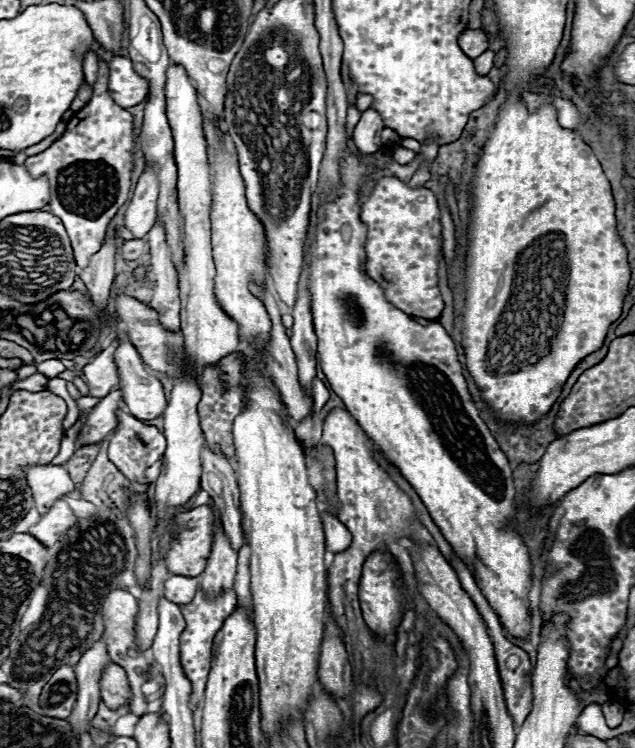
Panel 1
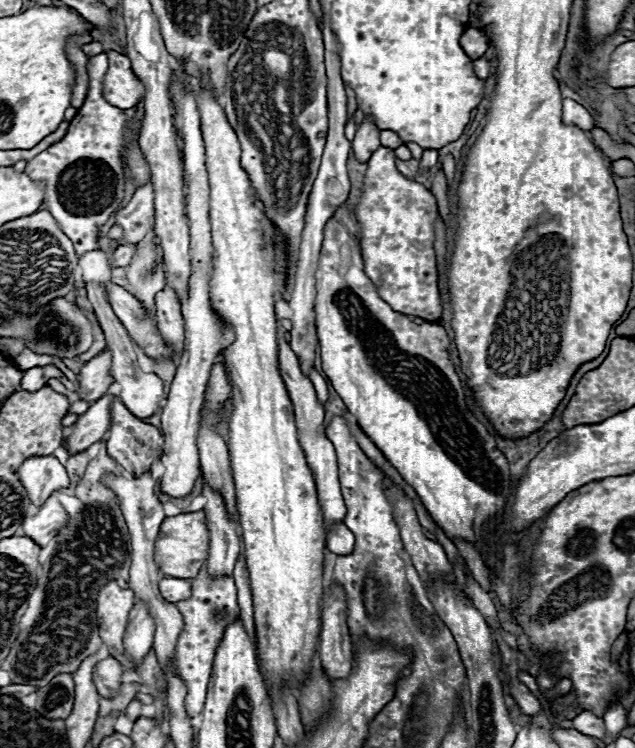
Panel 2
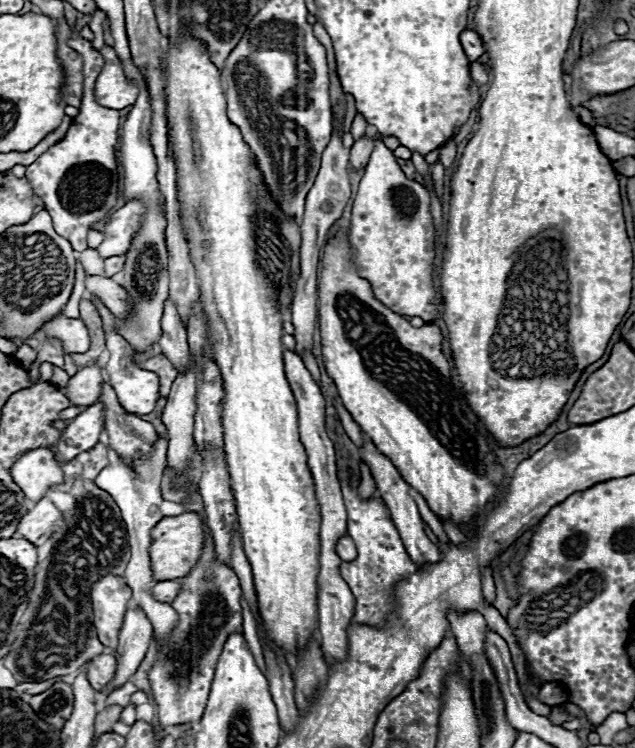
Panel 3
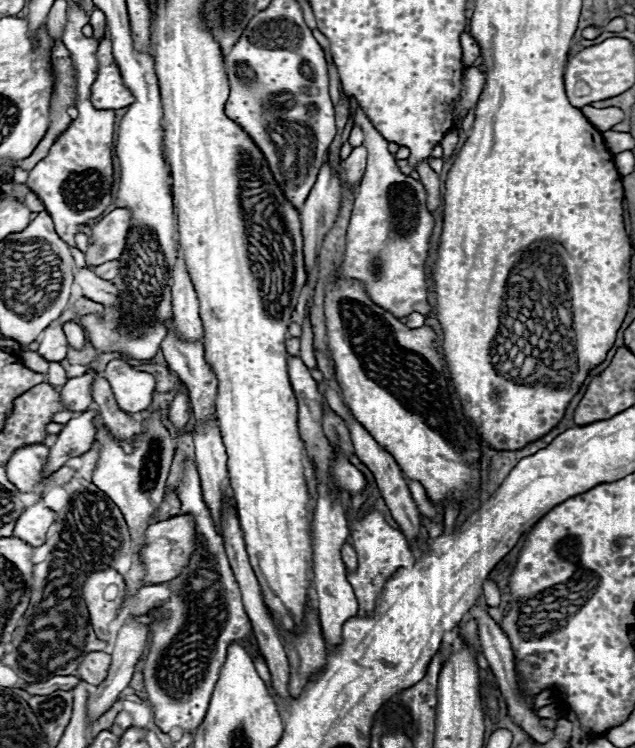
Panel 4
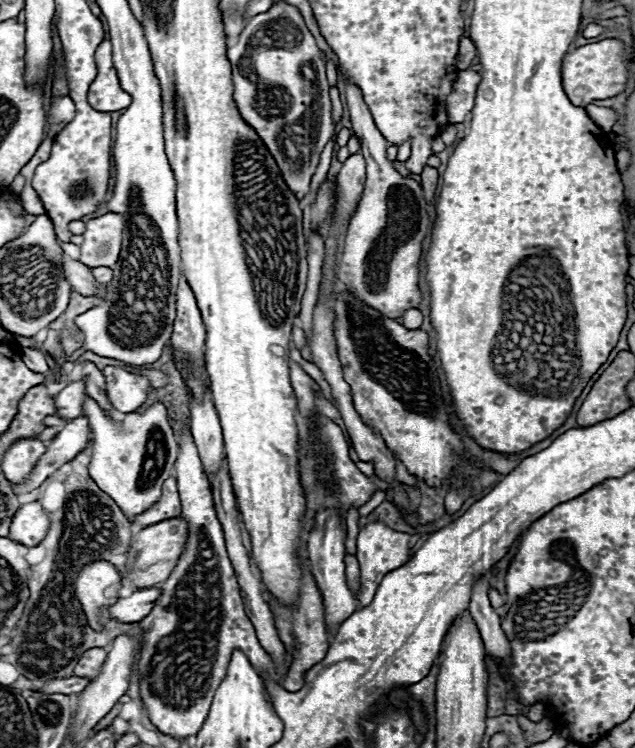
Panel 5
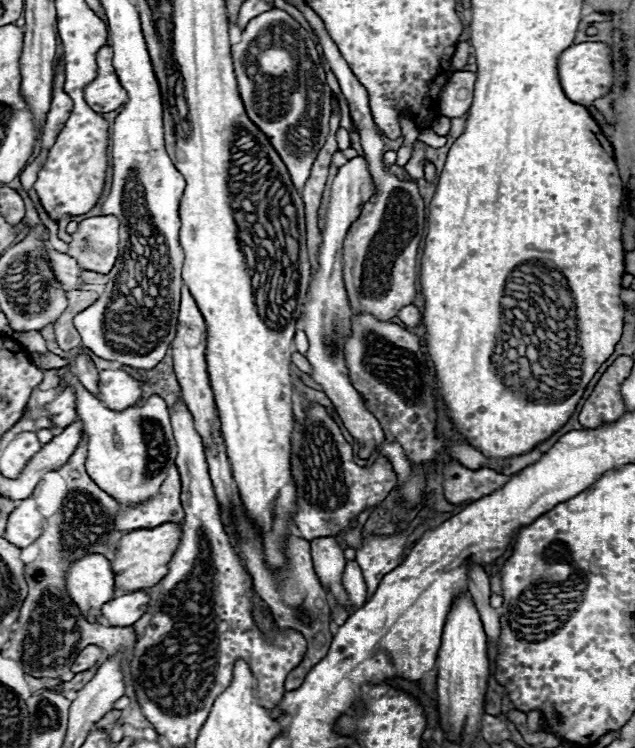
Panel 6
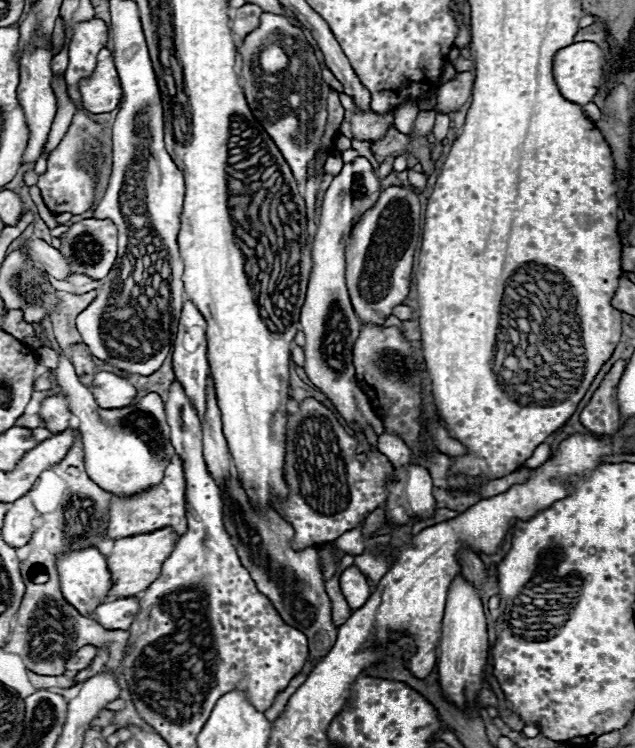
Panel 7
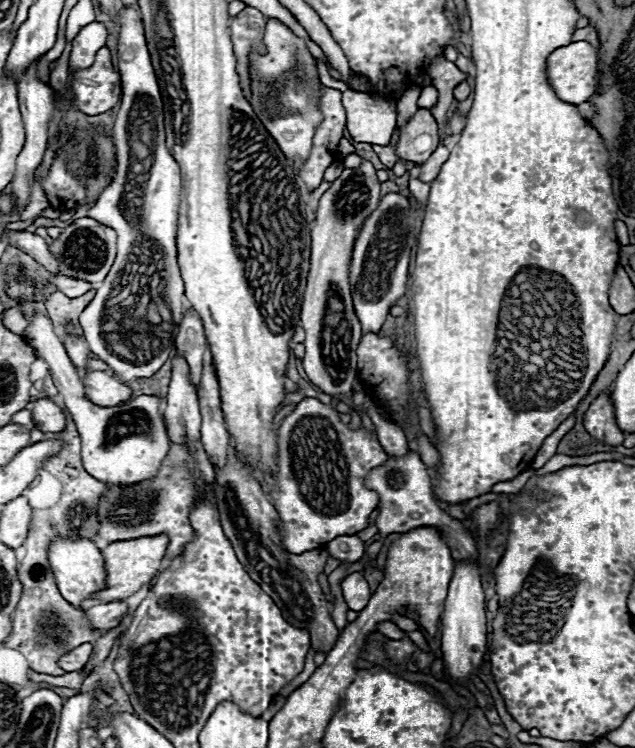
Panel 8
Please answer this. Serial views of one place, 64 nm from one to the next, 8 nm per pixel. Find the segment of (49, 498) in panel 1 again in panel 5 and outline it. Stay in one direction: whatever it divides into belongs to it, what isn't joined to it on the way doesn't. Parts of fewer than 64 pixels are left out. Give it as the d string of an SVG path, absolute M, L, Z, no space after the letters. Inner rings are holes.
M20 438L16 440L4 454L2 458L2 472L4 476L14 482L20 484L28 472L32 472L36 460L44 454L44 442L40 442L38 438Z

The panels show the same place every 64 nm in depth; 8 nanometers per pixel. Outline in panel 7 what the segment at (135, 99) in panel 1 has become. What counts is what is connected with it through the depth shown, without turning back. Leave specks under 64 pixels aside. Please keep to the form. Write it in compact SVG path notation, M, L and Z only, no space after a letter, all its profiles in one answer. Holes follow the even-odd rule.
M102 48L98 54L98 64L90 78L82 78L78 82L78 90L82 96L82 106L90 114L102 114L114 110L122 100L120 80L112 62L112 54L108 48Z

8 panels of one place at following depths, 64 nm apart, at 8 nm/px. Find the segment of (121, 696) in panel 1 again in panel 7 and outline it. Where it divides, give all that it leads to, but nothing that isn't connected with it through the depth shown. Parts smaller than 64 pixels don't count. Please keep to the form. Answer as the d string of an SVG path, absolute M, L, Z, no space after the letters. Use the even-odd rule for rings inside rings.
M86 644L86 646L82 646L74 656L70 656L70 658L66 660L66 670L80 672L80 670L84 670L84 668L94 660L94 656L96 656L96 646Z

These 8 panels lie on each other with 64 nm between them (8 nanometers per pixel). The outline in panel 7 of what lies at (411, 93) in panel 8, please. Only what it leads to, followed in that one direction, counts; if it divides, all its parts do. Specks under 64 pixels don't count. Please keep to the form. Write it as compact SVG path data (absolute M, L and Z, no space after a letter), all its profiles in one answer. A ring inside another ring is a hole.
M408 100L404 104L400 104L396 110L394 110L394 126L402 132L402 134L410 134L412 132L412 124L418 116L418 106L414 100Z

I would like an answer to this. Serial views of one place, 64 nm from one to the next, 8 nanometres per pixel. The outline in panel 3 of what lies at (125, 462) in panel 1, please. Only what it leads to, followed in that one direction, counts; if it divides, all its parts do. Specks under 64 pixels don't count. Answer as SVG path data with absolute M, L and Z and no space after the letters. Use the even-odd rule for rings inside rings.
M102 384L98 402L104 404L104 428L110 436L110 448L122 458L140 458L140 454L150 452L156 440L156 430L150 422L126 412L112 390L110 384Z

